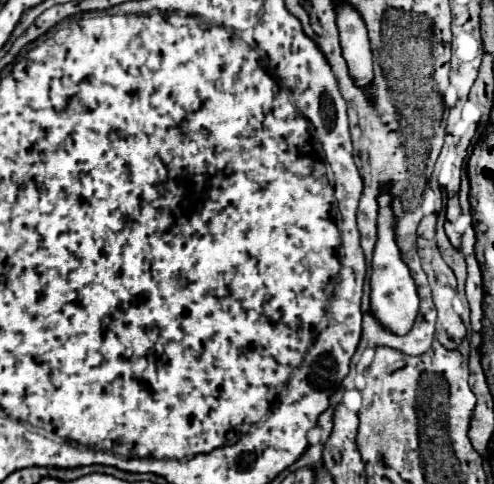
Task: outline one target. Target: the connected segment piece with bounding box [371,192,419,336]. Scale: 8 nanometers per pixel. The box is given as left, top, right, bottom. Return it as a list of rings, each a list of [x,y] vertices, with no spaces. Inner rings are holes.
[[[383,192],[379,196],[379,220],[377,220],[379,240],[375,244],[375,254],[373,254],[373,262],[371,262],[371,314],[391,334],[405,336],[417,318],[419,296],[415,290],[415,282],[409,274],[409,268],[401,260],[401,252],[395,244],[393,224],[395,224],[395,218],[391,212],[391,196],[387,192]]]

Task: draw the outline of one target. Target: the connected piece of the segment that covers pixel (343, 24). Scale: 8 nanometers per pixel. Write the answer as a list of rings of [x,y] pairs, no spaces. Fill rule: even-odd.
[[[351,6],[337,8],[337,26],[341,34],[343,56],[349,64],[349,72],[359,86],[367,86],[373,78],[367,28]]]

